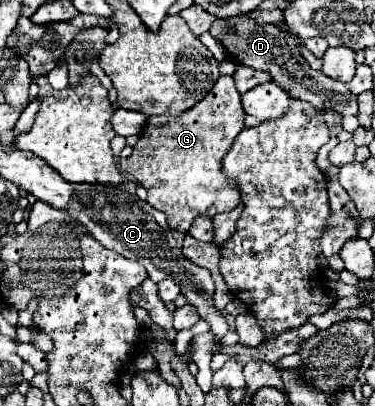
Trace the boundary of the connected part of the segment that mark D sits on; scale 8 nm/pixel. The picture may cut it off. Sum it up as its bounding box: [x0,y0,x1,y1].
[211,17,357,115]

